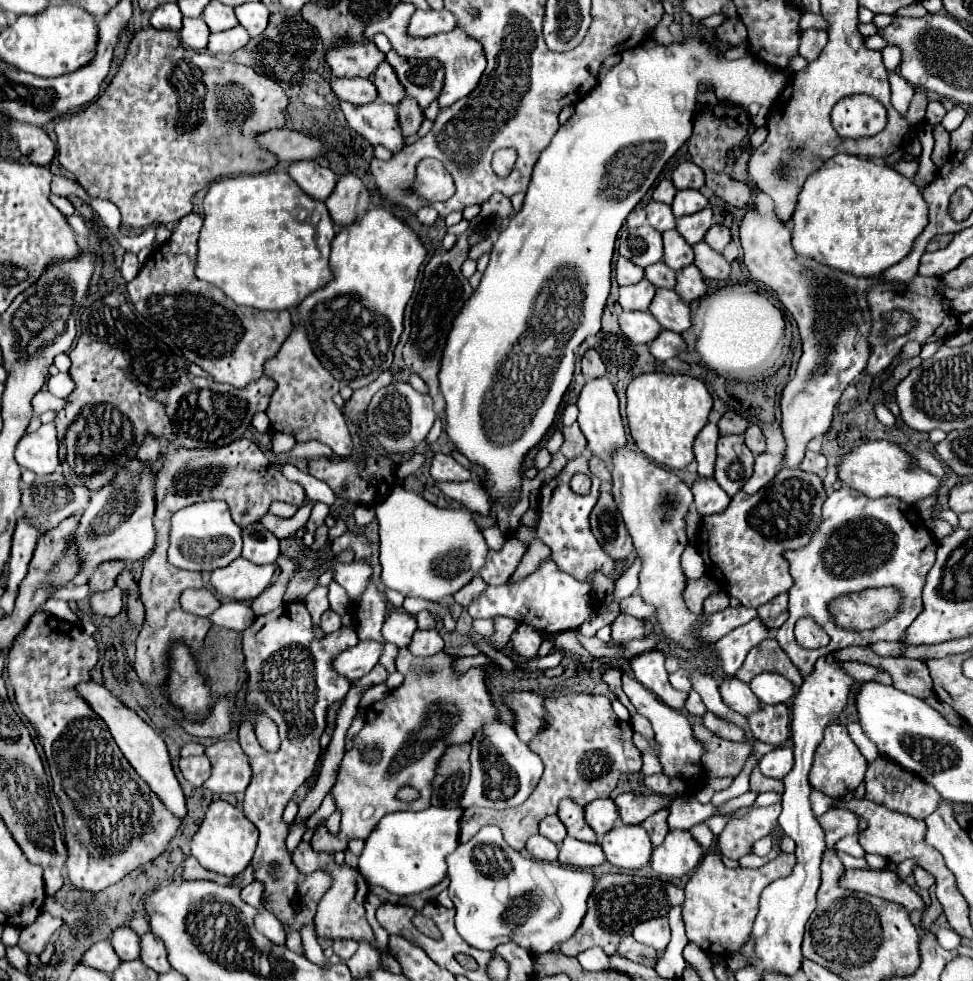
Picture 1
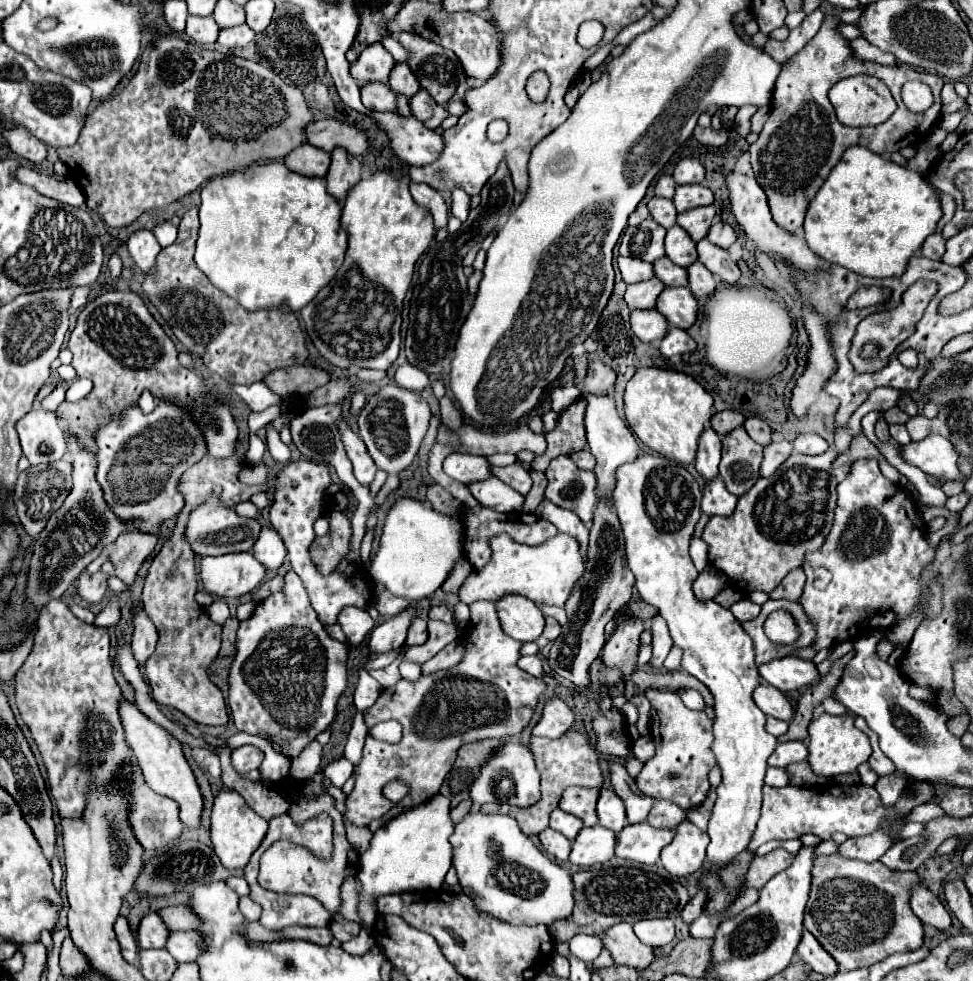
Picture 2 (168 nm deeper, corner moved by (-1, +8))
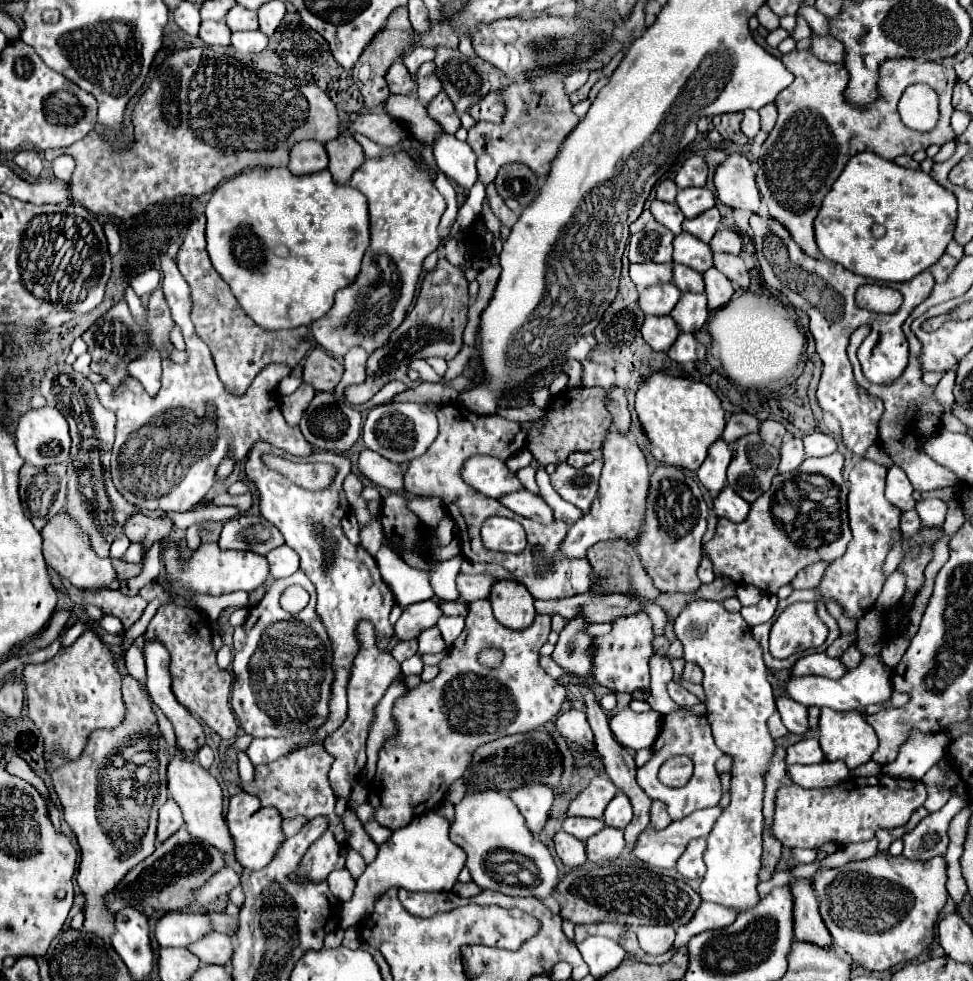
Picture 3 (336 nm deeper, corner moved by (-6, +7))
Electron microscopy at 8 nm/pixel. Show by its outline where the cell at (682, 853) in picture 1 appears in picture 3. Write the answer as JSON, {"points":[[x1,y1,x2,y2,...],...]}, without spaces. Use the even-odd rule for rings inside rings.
{"points":[[694,839,686,847,684,855,678,859,678,873,684,875,686,879,700,879,706,873,706,863,704,863,704,851,706,851,706,839]]}

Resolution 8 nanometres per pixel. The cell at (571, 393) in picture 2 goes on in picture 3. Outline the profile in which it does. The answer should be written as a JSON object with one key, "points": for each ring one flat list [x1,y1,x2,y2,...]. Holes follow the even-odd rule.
{"points":[[542,387,542,389,538,389,538,391,534,391,532,395,530,395,530,399,536,406,541,409,545,409,550,402,550,391,547,387]]}

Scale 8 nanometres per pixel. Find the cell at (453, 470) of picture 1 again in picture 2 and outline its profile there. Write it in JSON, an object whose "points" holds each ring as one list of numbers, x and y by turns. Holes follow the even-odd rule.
{"points":[[453,452,445,458,443,462,443,470,463,482,463,484,471,484,471,482,479,482,479,480,487,480,489,474,489,464,483,456,473,456,473,454,461,454,461,452]]}

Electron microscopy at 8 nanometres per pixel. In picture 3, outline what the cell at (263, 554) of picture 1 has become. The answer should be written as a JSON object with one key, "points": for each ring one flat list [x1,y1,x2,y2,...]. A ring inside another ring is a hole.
{"points":[[282,545,282,547,274,549,274,551,270,551,266,555,266,559,270,563,270,575,274,579,290,577,292,573,298,571,298,563,300,563,296,551,292,551,288,545]]}

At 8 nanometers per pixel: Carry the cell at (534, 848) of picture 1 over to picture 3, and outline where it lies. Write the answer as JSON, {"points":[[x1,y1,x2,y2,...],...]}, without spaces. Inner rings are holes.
{"points":[[564,831,556,833,554,847,556,847,556,853,564,865,576,867,576,865,582,865,586,861,586,843,576,839,570,833,564,833]]}

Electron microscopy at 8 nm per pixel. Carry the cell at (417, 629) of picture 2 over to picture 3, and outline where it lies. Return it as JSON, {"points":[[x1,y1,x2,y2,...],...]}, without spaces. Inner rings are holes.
{"points":[[438,627,426,629,426,631,418,637,418,641,420,641,418,653,432,653,432,655,436,655,436,653,442,653,442,651,446,649,446,643,444,643]]}

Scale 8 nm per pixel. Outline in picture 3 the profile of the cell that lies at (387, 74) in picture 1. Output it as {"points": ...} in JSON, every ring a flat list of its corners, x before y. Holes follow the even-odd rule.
{"points":[[428,61,428,63,424,63,418,69,418,73,416,73,416,85,418,85,416,95,418,95,418,99,424,105,428,105,442,91,442,83,440,83,440,79,434,73,434,61]]}

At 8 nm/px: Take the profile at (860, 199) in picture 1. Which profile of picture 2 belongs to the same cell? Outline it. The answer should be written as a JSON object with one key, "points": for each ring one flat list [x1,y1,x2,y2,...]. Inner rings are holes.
{"points":[[849,146,837,166,827,176,827,182,819,188,805,214,805,240,807,246,831,264,839,264,855,274,871,278,899,276,905,270,907,260,921,248,923,240,935,230,941,218,941,206,935,192,923,180,921,174,899,166,891,160,883,160,875,152,863,146]]}

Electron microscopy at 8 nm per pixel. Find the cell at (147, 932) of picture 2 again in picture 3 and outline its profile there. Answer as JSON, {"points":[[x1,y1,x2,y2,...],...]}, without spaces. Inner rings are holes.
{"points":[[166,913,156,925,156,939,160,947,188,947,212,933,212,919,208,913]]}

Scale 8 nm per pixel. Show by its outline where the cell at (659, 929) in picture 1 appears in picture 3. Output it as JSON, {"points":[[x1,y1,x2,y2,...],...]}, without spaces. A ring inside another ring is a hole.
{"points":[[650,925,650,927,638,927,636,929,640,947,648,955,662,955,666,953,674,943,674,927,662,927,662,925]]}

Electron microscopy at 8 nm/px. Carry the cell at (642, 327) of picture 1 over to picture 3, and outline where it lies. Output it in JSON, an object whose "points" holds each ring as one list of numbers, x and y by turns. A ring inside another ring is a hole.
{"points":[[646,317,642,325,642,337,654,351,668,351,678,339,680,329,672,317]]}

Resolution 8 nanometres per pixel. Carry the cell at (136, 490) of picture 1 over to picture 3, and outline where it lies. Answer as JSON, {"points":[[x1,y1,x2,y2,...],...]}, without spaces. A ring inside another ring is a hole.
{"points":[[162,255,162,291,170,305,172,319,184,331,186,363,180,365,162,359,162,387,154,397,130,375,120,387,110,387,108,383,96,385,102,405,112,409,118,417,112,449,112,479,126,501,142,509,188,511,202,501,214,485,220,461,224,457,234,461,244,459,258,439,266,439,296,457,312,455,314,447,300,435,300,427,288,425,278,407,276,387,292,369,282,363,266,365,244,397,230,395,218,379,208,345,196,335,194,323,190,321,190,287,168,255]]}

